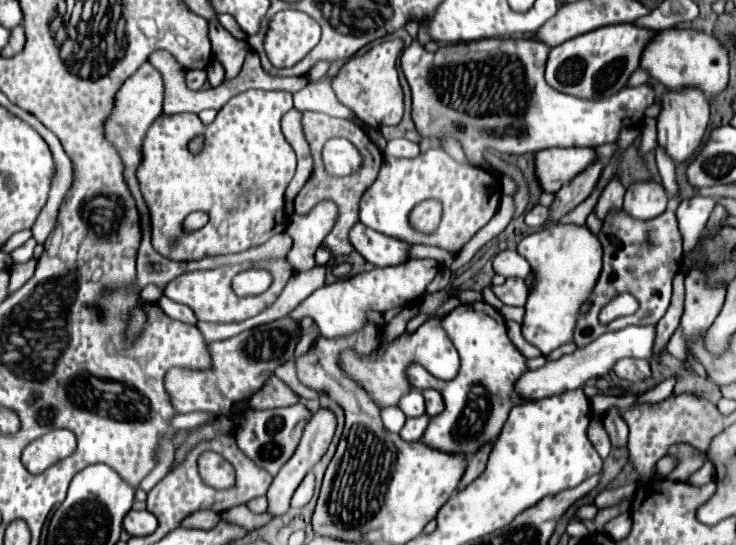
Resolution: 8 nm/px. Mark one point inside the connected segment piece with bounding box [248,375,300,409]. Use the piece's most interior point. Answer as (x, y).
(276, 394)

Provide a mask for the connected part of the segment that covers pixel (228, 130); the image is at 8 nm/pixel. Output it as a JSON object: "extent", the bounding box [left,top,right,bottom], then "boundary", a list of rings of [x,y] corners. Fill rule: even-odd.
{"extent":[136,91,296,261],"boundary":[[[244,91],[232,97],[210,125],[204,125],[198,115],[178,113],[160,115],[144,139],[144,163],[136,171],[144,201],[152,217],[152,247],[170,259],[192,261],[212,255],[240,253],[268,241],[272,235],[286,230],[288,219],[284,209],[284,191],[296,171],[296,155],[280,131],[280,119],[292,109],[292,95],[284,91]],[[202,135],[204,145],[200,155],[188,149],[190,139]],[[192,211],[206,211],[210,221],[198,231],[184,231],[182,221]],[[176,239],[176,245],[170,241]]]}

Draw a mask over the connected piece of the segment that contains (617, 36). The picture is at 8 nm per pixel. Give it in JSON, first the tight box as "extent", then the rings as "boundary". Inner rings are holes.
{"extent":[546,23,656,101],"boundary":[[[620,23],[574,37],[550,51],[546,81],[552,89],[580,99],[594,101],[614,95],[626,85],[628,77],[638,69],[642,51],[654,35],[656,31],[642,29],[632,23]]]}

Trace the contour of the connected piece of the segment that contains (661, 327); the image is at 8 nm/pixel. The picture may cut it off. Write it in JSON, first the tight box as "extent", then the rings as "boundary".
{"extent":[654,271,685,355],"boundary":[[[680,271],[676,273],[674,277],[674,291],[672,291],[672,303],[666,311],[666,315],[658,321],[656,325],[656,347],[654,347],[654,355],[658,355],[668,339],[672,337],[672,333],[676,331],[676,327],[680,325],[680,317],[682,317],[682,311],[684,311],[684,299],[685,299],[685,288],[684,288],[685,274]]]}

